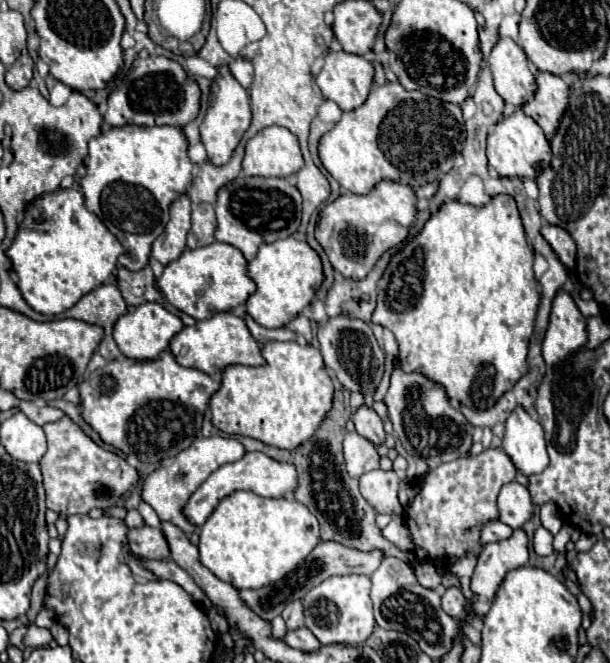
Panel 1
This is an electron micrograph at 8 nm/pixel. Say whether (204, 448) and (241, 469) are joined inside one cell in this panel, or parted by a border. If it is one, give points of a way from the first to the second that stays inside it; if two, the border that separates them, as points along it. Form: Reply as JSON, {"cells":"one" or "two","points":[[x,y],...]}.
{"cells":"two","points":[[188,502],[190,496],[202,485],[202,482],[205,482],[210,477],[212,472],[215,472],[224,464],[240,460],[245,453]]}

